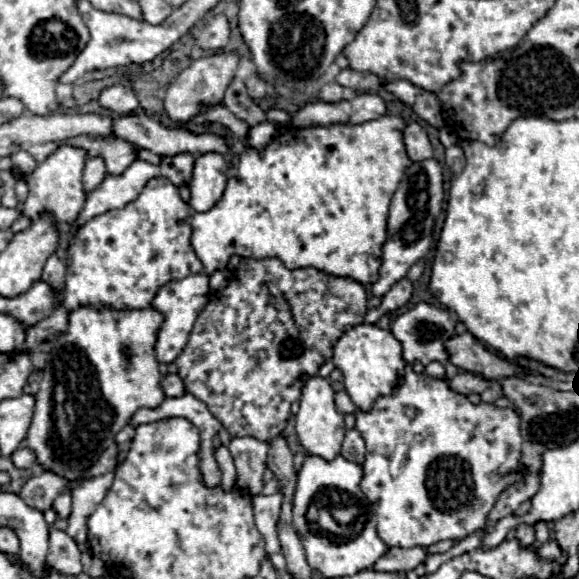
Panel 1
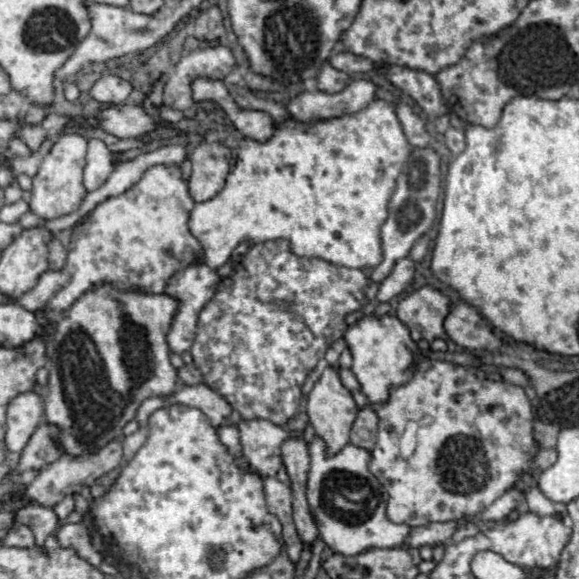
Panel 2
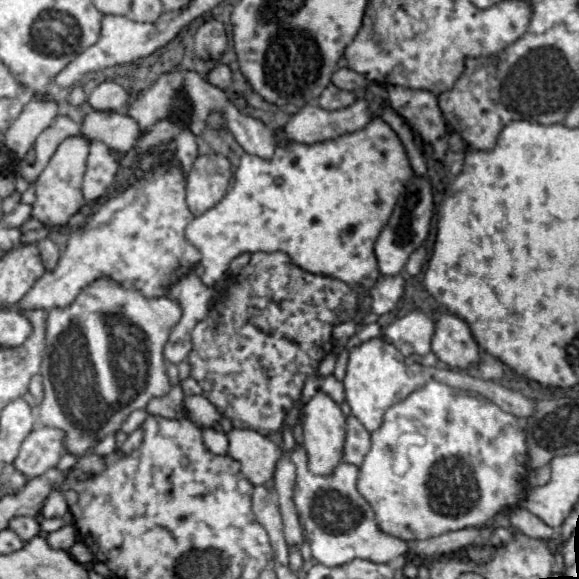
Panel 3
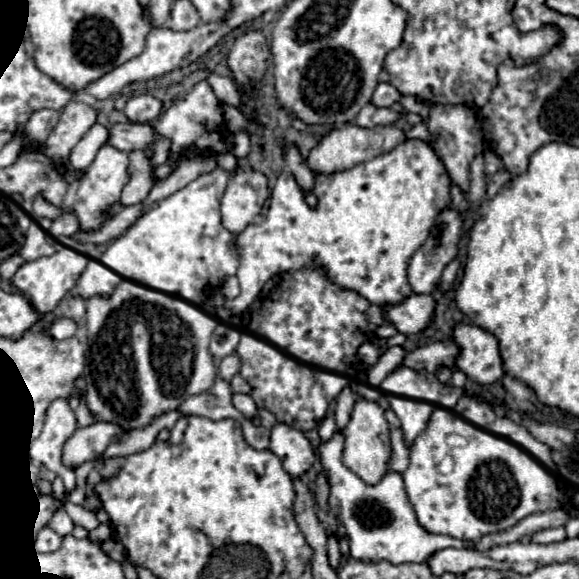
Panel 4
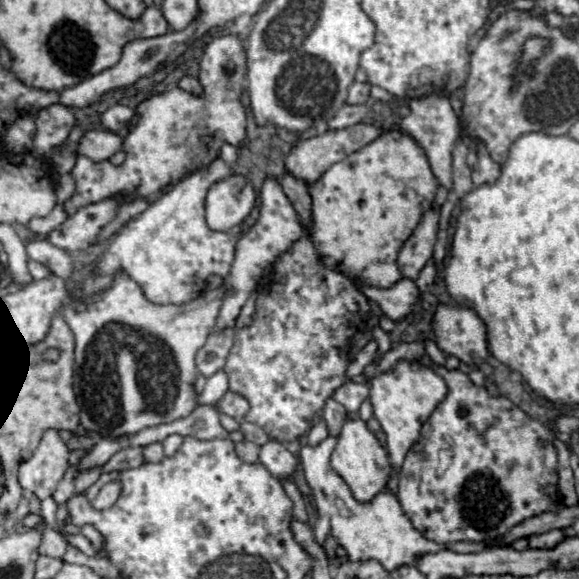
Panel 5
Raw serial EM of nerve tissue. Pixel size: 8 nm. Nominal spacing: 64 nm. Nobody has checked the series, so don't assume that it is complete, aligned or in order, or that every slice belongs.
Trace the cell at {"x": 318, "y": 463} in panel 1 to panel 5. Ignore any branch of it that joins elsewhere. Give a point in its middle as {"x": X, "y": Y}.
{"x": 378, "y": 531}

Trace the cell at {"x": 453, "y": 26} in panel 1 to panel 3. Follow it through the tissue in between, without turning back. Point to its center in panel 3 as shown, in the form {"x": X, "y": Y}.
{"x": 420, "y": 27}

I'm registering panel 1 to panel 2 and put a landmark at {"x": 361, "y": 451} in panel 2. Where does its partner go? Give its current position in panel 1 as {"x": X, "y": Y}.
{"x": 350, "y": 468}

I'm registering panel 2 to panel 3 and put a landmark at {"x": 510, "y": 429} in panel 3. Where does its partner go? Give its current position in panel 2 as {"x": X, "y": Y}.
{"x": 520, "y": 407}

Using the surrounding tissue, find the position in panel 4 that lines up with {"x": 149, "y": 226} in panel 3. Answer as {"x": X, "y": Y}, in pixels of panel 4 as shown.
{"x": 184, "y": 241}

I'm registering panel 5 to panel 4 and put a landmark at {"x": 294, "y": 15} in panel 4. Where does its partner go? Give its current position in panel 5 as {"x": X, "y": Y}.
{"x": 266, "y": 19}

